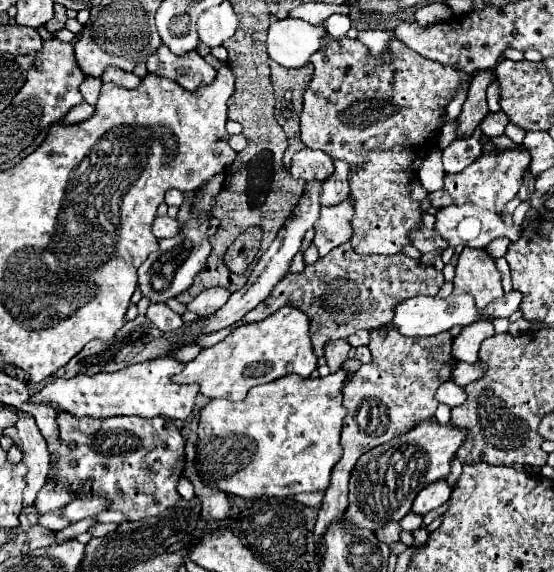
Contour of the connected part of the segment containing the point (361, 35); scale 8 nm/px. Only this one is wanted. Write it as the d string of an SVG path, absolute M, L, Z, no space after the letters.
M370 30L370 32L358 32L358 40L370 48L372 56L382 56L382 52L388 48L388 42L394 38L392 30Z

